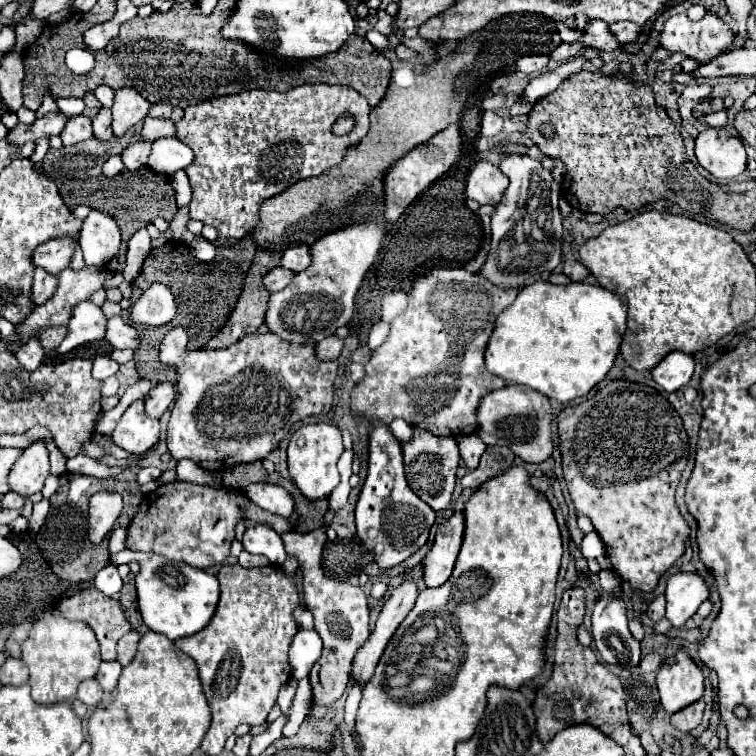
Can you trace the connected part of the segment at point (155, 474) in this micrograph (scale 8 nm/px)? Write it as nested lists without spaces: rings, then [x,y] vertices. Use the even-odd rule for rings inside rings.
[[[141,467],[139,475],[137,475],[137,483],[149,483],[149,481],[157,481],[161,477],[161,471],[157,467]]]

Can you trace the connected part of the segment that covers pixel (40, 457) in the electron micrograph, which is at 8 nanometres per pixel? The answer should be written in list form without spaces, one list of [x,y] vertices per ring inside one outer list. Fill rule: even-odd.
[[[35,441],[17,459],[15,467],[11,469],[9,483],[13,491],[23,497],[29,497],[43,489],[43,483],[49,473],[49,451],[43,441]]]

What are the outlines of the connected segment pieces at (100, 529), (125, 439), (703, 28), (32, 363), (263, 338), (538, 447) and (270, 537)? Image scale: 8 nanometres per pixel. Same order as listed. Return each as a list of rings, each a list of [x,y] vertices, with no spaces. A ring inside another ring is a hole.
[[[99,491],[89,503],[89,539],[101,543],[103,537],[113,529],[113,519],[121,513],[121,495],[111,491]]]
[[[133,401],[119,419],[111,437],[131,455],[143,455],[159,441],[159,421],[145,413],[143,401]]]
[[[707,11],[701,21],[691,21],[685,13],[673,15],[661,29],[661,39],[659,39],[663,49],[669,49],[673,53],[683,53],[689,59],[699,61],[701,65],[709,63],[717,55],[725,53],[733,43],[735,43],[735,33],[717,17],[717,13]]]
[[[29,339],[21,349],[19,353],[15,355],[17,361],[27,369],[27,371],[35,371],[43,359],[45,359],[45,351],[43,347],[39,347],[39,341],[37,339]]]
[[[173,327],[161,341],[159,345],[159,359],[163,365],[171,365],[175,367],[179,381],[177,381],[177,391],[179,391],[179,399],[175,401],[171,419],[169,419],[169,431],[167,431],[167,445],[169,445],[169,453],[179,461],[183,457],[193,459],[201,469],[207,471],[227,471],[231,467],[235,467],[237,463],[251,463],[251,461],[259,461],[265,459],[277,445],[279,441],[287,435],[287,427],[305,419],[305,417],[313,417],[313,415],[329,415],[331,411],[331,403],[333,403],[333,383],[337,377],[337,369],[339,369],[339,359],[331,359],[331,361],[321,361],[315,355],[315,343],[313,341],[305,341],[305,343],[289,343],[273,333],[253,333],[243,337],[241,341],[233,343],[231,347],[225,349],[187,349],[187,331],[183,327]]]
[[[507,385],[479,403],[479,437],[487,445],[505,445],[527,463],[543,463],[551,451],[551,401],[531,387]]]
[[[261,523],[249,525],[243,537],[243,547],[249,553],[259,553],[269,557],[273,565],[283,565],[283,561],[287,559],[281,537],[269,525]]]

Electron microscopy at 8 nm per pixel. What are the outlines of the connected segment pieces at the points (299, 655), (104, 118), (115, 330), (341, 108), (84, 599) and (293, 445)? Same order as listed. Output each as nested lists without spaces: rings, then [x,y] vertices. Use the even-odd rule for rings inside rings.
[[[305,629],[297,631],[289,649],[289,663],[295,679],[303,679],[309,675],[311,667],[321,657],[321,647],[323,645],[317,631],[305,631]]]
[[[101,107],[99,113],[95,115],[93,133],[95,133],[95,137],[99,137],[103,141],[113,137],[113,133],[111,133],[111,109],[109,107]]]
[[[113,317],[107,323],[107,341],[115,349],[139,349],[139,331],[123,317]]]
[[[319,83],[291,87],[285,93],[265,89],[241,91],[187,107],[185,117],[177,123],[177,137],[195,153],[195,163],[185,169],[193,187],[193,201],[189,205],[191,219],[217,227],[221,237],[245,237],[247,229],[259,223],[259,205],[265,199],[271,199],[301,179],[321,175],[343,161],[345,151],[359,143],[369,131],[369,111],[367,99],[355,89]],[[345,113],[355,117],[355,127],[347,135],[333,135],[333,123]]]
[[[89,587],[89,589],[83,589],[67,599],[61,601],[61,613],[71,619],[71,621],[85,621],[87,625],[91,625],[91,629],[95,631],[99,643],[101,643],[101,657],[103,661],[115,661],[117,659],[117,641],[133,629],[133,625],[125,619],[125,613],[123,613],[123,605],[119,603],[117,597],[109,597],[109,595],[103,595],[101,591],[97,591],[95,587]]]
[[[311,423],[297,429],[291,437],[291,443],[287,447],[289,455],[289,473],[299,491],[311,499],[323,499],[329,497],[329,493],[339,485],[339,471],[337,471],[337,459],[343,453],[341,443],[341,431],[335,425],[329,423]]]

